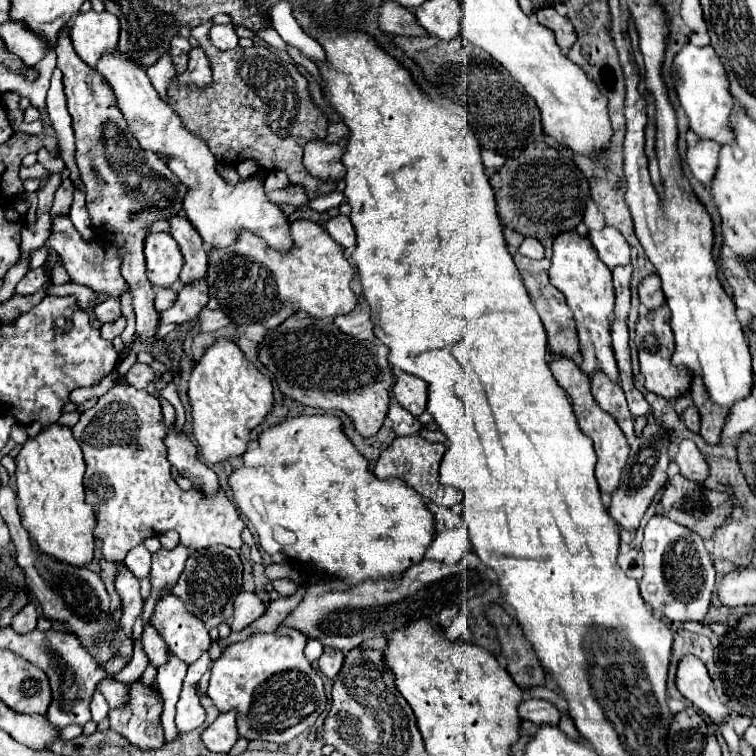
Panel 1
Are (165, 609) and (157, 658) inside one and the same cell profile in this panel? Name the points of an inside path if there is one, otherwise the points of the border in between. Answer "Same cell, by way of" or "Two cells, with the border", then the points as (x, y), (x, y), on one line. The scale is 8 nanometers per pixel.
Two cells, with the border (150, 619), (150, 624), (152, 624), (152, 626), (156, 629), (156, 632), (166, 641), (166, 644), (168, 644), (168, 646), (171, 648), (171, 653)

